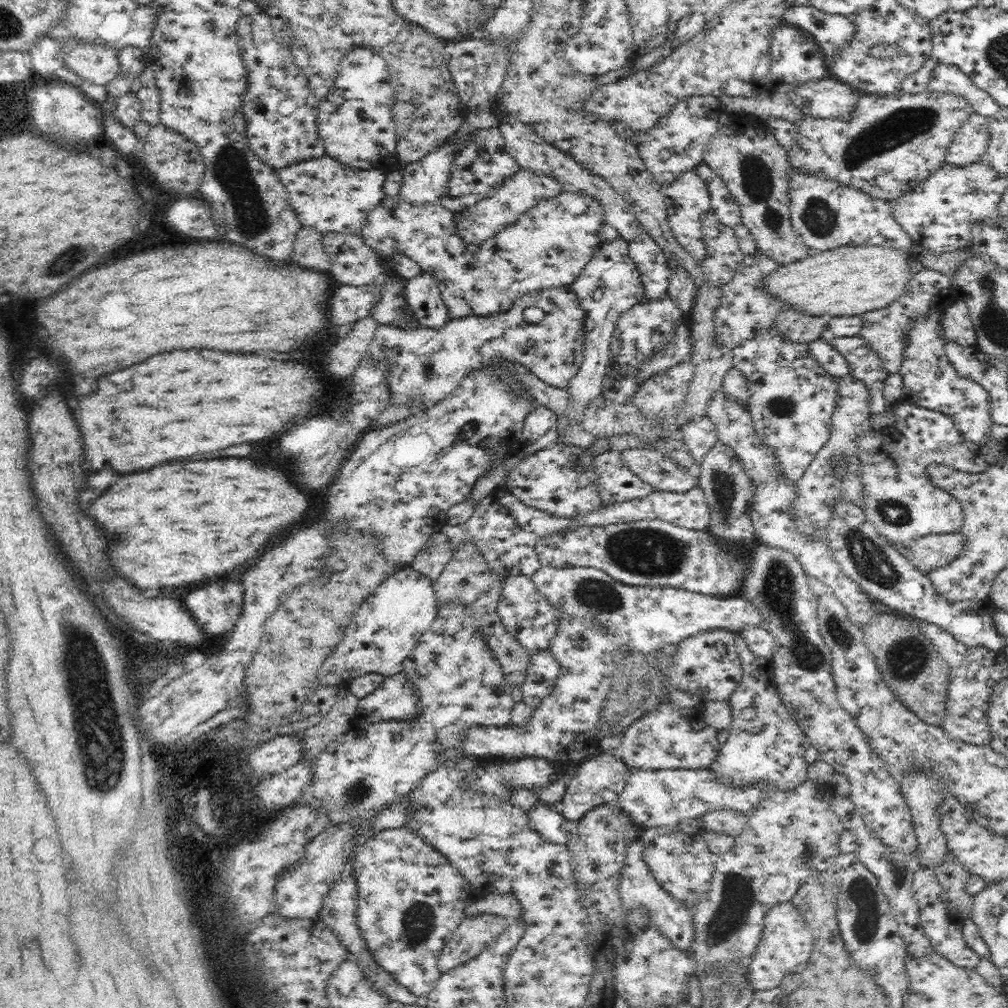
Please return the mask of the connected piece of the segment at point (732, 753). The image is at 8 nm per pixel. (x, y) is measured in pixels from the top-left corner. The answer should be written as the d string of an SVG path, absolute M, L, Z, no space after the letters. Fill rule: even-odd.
M737 634L736 641L743 676L728 701L733 717L728 739L719 746L718 756L710 764L710 770L730 787L766 783L776 791L796 788L808 778L804 752L811 743L804 734L806 730L798 726L790 710L782 703L777 686L768 675L770 660L757 657L741 634Z

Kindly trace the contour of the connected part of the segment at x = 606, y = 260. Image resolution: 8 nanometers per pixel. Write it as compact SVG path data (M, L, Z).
M619 237L612 242L603 242L586 267L582 269L571 288L576 292L584 313L584 352L583 362L578 373L570 380L567 387L570 394L568 404L569 420L582 420L584 408L592 402L603 398L605 382L610 358L611 340L616 328L616 320L634 305L645 302L644 285L636 264L629 256L629 242Z

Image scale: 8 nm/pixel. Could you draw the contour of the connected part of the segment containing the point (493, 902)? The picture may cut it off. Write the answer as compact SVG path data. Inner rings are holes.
M492 892L486 894L484 898L480 898L476 903L473 903L466 908L467 916L490 913L503 917L507 917L510 920L516 919L522 914L521 902L510 892Z

